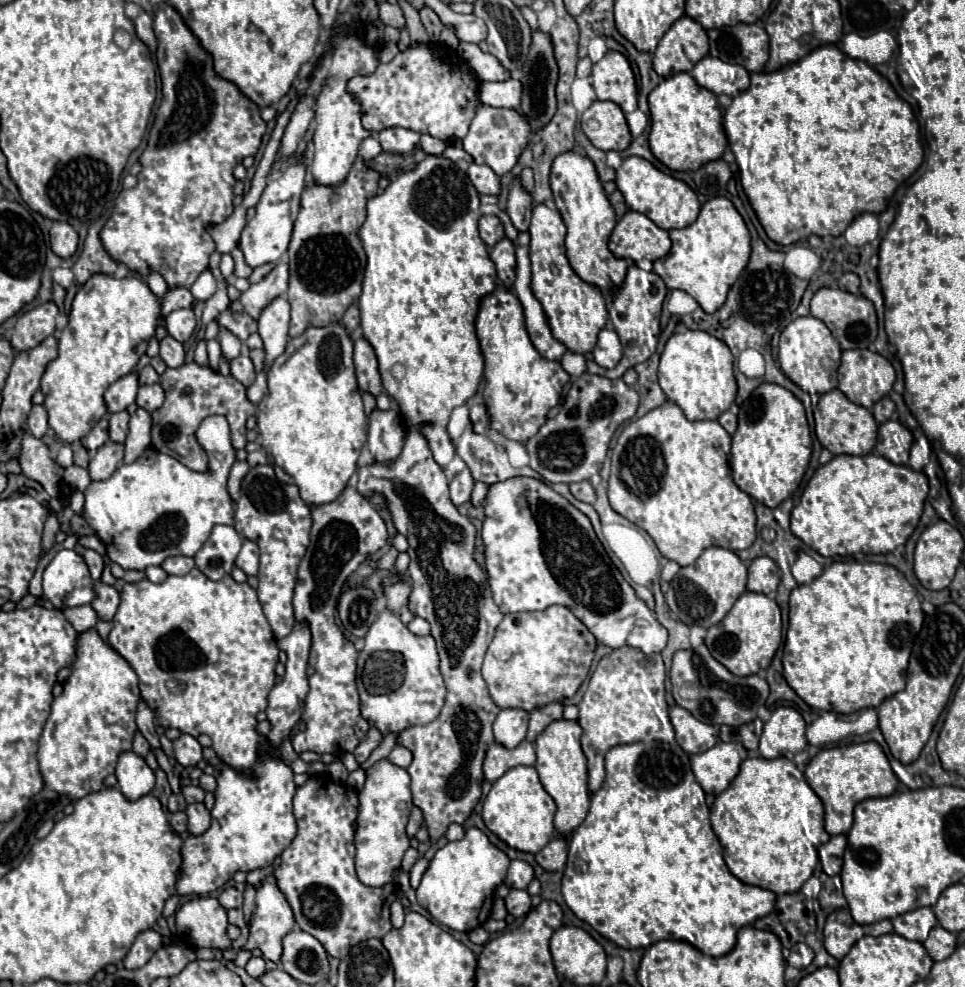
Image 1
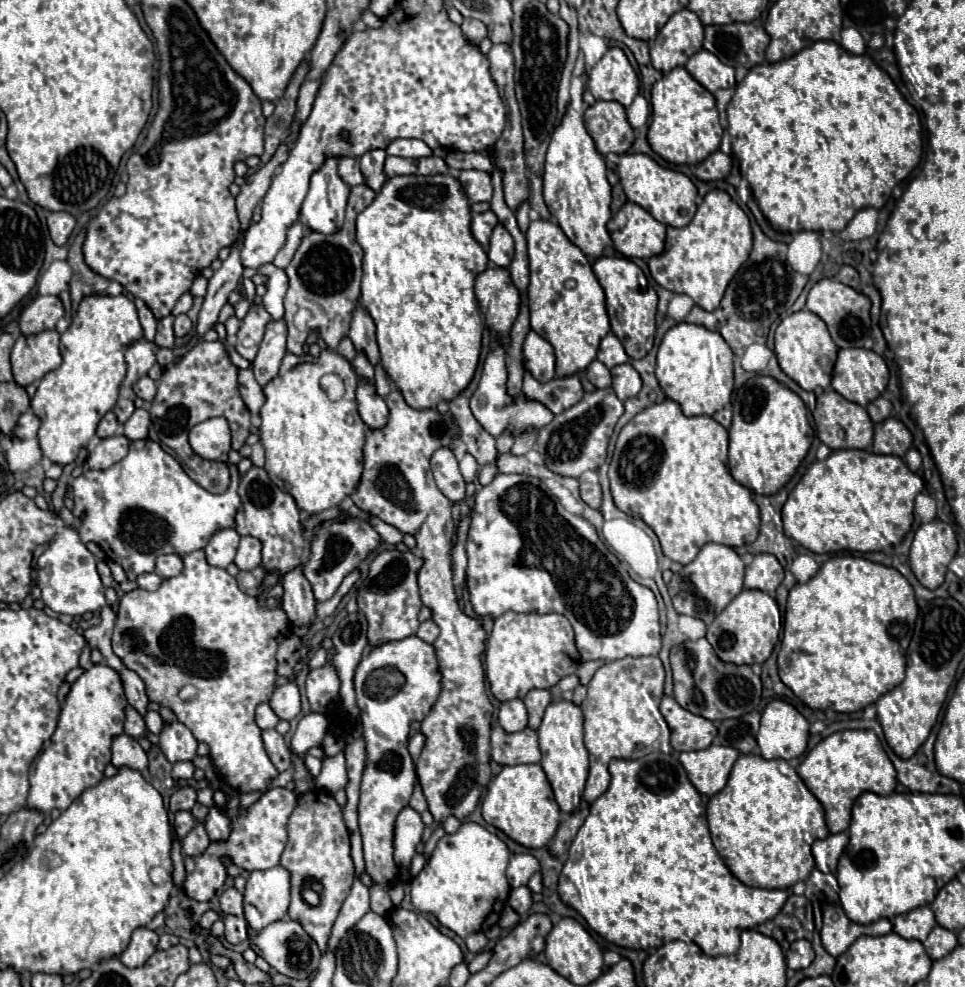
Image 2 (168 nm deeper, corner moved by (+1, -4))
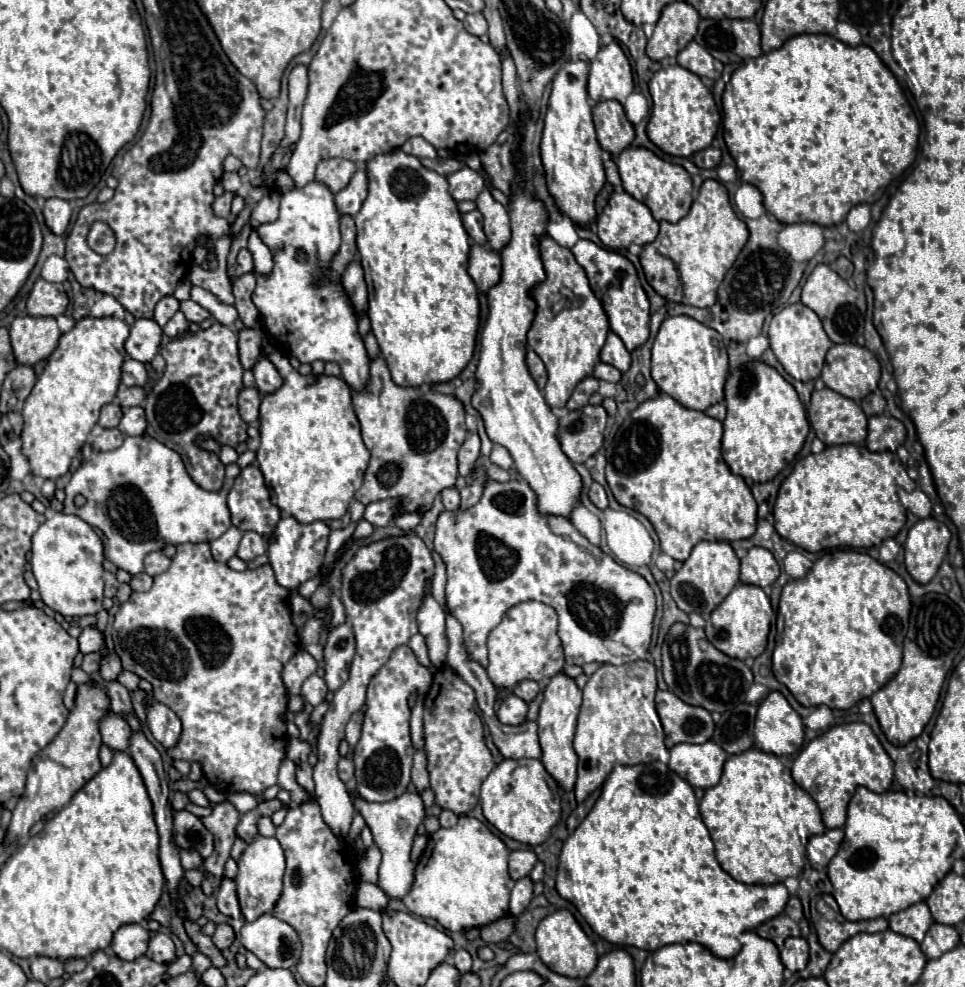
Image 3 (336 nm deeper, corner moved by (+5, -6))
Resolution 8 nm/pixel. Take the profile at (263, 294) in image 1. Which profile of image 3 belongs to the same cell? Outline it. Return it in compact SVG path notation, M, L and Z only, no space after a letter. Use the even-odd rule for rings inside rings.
M252 328L240 330L238 332L238 348L240 348L240 362L242 362L244 370L250 370L260 358L262 330L252 330Z

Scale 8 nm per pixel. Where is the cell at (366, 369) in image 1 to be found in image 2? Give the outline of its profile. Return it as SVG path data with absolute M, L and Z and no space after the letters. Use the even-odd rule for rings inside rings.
M362 306L356 308L352 324L350 324L350 340L354 342L354 348L358 354L366 354L366 358L370 360L372 366L380 364L380 352L378 352L378 344L376 344L376 336L374 336L374 322L372 318L364 312Z

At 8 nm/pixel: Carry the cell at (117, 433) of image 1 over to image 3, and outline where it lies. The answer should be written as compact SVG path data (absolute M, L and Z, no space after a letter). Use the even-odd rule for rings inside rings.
M140 386L122 388L120 394L118 394L118 404L120 404L124 410L128 410L128 408L132 408L132 406L140 406L140 404L144 402L144 398L146 398L146 392L144 392L144 388L140 388Z

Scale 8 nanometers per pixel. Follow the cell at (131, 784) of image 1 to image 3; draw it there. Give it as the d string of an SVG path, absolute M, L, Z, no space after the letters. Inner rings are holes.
M104 714L100 720L100 736L102 742L112 748L112 750L126 750L128 748L128 740L130 740L130 726L128 722L120 716L120 714Z

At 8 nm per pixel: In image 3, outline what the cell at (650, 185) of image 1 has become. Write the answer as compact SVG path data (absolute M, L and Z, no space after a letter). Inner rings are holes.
M630 146L622 150L622 154L616 158L616 164L620 170L624 190L632 194L636 200L644 202L658 222L660 220L678 222L688 214L692 206L692 180L690 174L680 164L666 162L658 158L652 150L642 146Z

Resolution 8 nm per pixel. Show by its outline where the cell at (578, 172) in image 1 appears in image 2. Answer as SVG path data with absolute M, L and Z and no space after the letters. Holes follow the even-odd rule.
M570 108L552 134L546 152L544 200L566 238L576 244L588 258L596 260L596 256L604 256L606 250L612 248L612 240L606 230L606 224L612 218L610 184L606 180L604 158L598 154L594 140L586 132L582 114L584 112L574 112Z

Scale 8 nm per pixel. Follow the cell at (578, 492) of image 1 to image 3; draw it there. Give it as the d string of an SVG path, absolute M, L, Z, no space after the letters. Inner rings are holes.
M594 482L594 484L590 486L588 496L590 496L590 500L592 500L592 504L594 504L596 508L600 508L600 510L606 510L606 508L608 508L606 492L604 492L604 488L602 488L598 482Z

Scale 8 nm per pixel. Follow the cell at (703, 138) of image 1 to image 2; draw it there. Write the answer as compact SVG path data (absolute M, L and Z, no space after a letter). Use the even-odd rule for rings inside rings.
M686 68L670 70L652 88L652 124L648 128L650 148L670 164L696 166L704 156L710 156L720 148L722 124L714 96L700 86Z

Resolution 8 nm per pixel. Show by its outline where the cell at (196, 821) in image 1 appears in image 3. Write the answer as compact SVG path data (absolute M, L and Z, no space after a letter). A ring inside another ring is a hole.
M180 850L180 860L184 870L194 870L202 866L202 856L196 850Z

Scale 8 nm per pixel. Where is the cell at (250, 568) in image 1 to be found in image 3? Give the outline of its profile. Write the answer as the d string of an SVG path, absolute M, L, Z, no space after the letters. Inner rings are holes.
M244 532L238 548L238 558L248 562L256 556L262 556L264 552L266 552L266 540L258 532Z

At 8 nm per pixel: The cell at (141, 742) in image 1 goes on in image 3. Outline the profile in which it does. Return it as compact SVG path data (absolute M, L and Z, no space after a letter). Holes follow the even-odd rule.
M118 680L106 682L104 686L106 686L106 692L110 696L110 710L116 712L116 714L120 714L120 716L126 716L132 710L130 692Z

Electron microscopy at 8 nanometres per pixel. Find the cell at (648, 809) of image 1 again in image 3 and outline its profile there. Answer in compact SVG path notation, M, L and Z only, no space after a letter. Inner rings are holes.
M650 762L650 764L638 764L638 766L614 766L612 774L606 778L604 786L602 786L602 794L596 800L594 808L590 810L590 814L582 820L582 824L568 836L568 840L562 846L560 852L560 864L558 864L558 876L556 876L556 890L560 892L562 898L570 900L578 912L584 916L584 920L590 924L590 928L602 936L604 940L618 944L618 946L636 946L648 952L654 952L666 944L684 944L684 942L698 942L702 946L706 946L714 956L718 958L732 958L740 952L740 942L738 936L742 932L754 930L758 924L764 924L772 918L776 918L790 894L786 890L784 884L742 884L738 880L734 880L728 872L724 872L714 856L714 844L712 838L708 834L708 828L704 826L700 812L698 812L698 800L694 796L692 786L682 780L676 772L672 772L666 764L662 762Z

